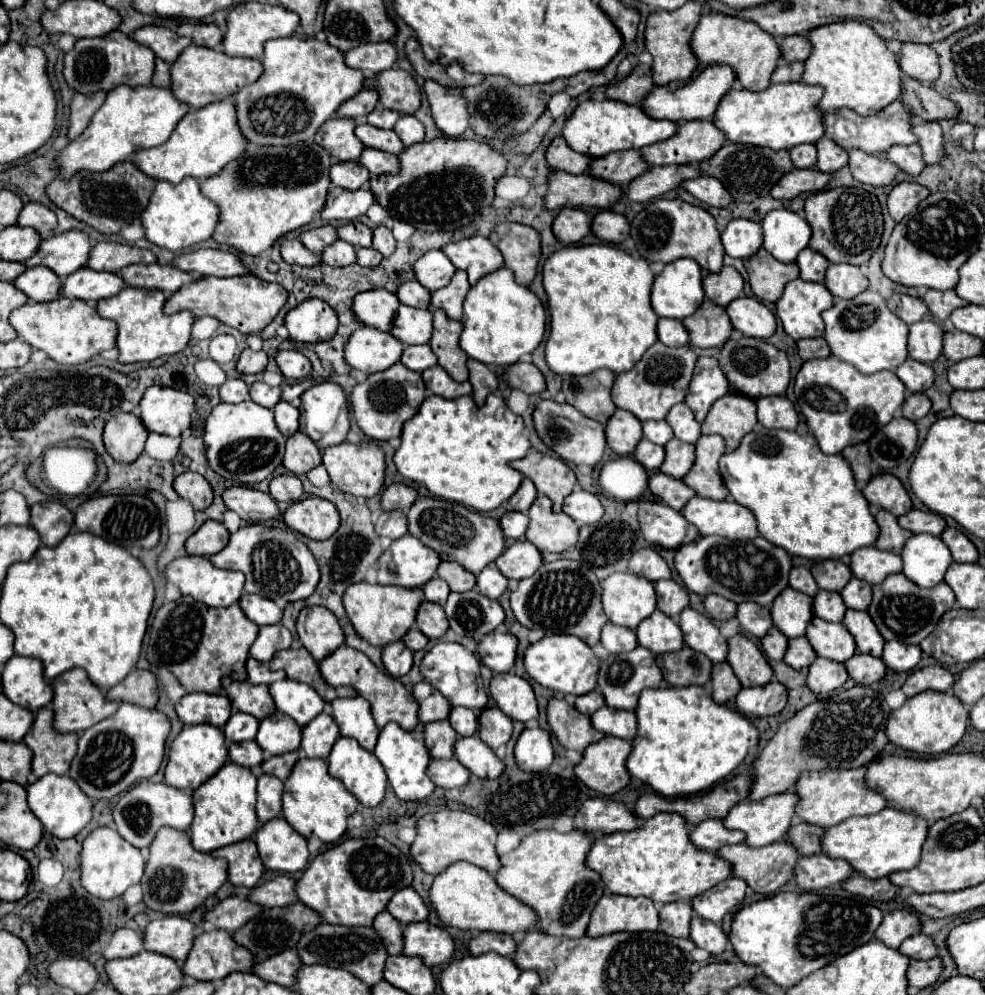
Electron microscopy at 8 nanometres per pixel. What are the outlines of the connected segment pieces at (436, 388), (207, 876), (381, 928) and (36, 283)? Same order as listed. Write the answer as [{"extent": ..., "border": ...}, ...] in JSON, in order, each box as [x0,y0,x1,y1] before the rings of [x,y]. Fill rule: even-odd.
[{"extent":[421,365,471,399],"border":[[[439,365],[423,371],[421,375],[423,375],[427,391],[433,393],[433,395],[439,395],[439,397],[445,397],[445,399],[457,399],[461,395],[471,395],[471,383],[469,381],[465,381],[465,383],[453,381],[447,375],[447,371],[441,369]]]},{"extent":[141,827,227,915],"border":[[[163,827],[151,841],[149,849],[151,855],[141,885],[143,885],[143,903],[151,911],[161,911],[165,915],[191,913],[209,895],[217,893],[217,889],[227,881],[227,861],[215,859],[209,853],[195,851],[185,831]]]},{"extent":[373,911,403,955],"border":[[[383,911],[375,917],[373,927],[383,937],[389,955],[403,953],[403,925],[399,921],[395,921],[395,917],[391,917],[387,911]]]},{"extent":[15,267,63,303],"border":[[[43,267],[27,269],[15,279],[15,287],[21,289],[31,301],[43,301],[43,303],[59,297],[59,285],[63,285],[61,279],[55,277],[51,269]]]}]

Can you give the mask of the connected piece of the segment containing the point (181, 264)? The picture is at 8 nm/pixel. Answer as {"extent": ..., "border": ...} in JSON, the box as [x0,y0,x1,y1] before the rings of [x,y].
{"extent":[175,249,251,277],"border":[[[199,249],[185,255],[175,257],[175,267],[193,273],[197,277],[213,275],[213,277],[235,277],[249,275],[251,271],[239,259],[239,255],[221,249]]]}

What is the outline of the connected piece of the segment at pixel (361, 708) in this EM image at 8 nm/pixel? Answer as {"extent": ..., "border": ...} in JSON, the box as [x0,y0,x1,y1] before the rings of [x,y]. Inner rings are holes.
{"extent":[331,697,379,751],"border":[[[363,697],[335,699],[331,703],[331,717],[339,725],[341,737],[355,739],[363,749],[373,751],[379,729],[371,717],[369,703]]]}

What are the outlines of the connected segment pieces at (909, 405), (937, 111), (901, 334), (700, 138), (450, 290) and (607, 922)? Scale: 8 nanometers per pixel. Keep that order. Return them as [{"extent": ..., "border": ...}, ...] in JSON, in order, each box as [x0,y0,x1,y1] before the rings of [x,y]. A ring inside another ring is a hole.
[{"extent":[901,393,931,421],"border":[[[911,393],[907,397],[907,401],[903,403],[901,413],[909,421],[919,421],[921,417],[925,417],[929,413],[929,409],[931,409],[931,401],[927,399],[925,393]]]},{"extent":[901,77,959,121],"border":[[[903,77],[901,101],[911,107],[913,115],[925,121],[941,121],[941,119],[959,117],[959,107],[951,99],[945,99],[933,87],[923,87],[919,81],[911,77]]]},{"extent":[823,291,909,375],"border":[[[863,291],[861,295],[849,299],[849,301],[835,301],[835,305],[823,313],[823,321],[825,321],[825,335],[823,337],[829,343],[831,355],[857,367],[861,373],[869,375],[869,373],[877,373],[883,369],[895,371],[907,359],[907,333],[909,333],[909,329],[899,317],[895,317],[887,309],[885,299],[879,293]]]},{"extent":[643,121,727,165],"border":[[[685,121],[679,123],[675,137],[667,141],[643,147],[643,157],[651,165],[673,165],[673,163],[701,163],[713,157],[725,145],[727,137],[711,125],[711,121]]]},{"extent":[431,271,471,319],"border":[[[455,271],[449,285],[437,289],[431,295],[431,307],[443,309],[451,319],[461,319],[463,317],[463,299],[465,299],[465,293],[469,291],[469,287],[471,285],[467,281],[467,273]]]},{"extent":[587,893,659,937],"border":[[[605,893],[591,913],[587,935],[599,937],[615,931],[657,931],[659,911],[649,897],[623,897]]]}]

